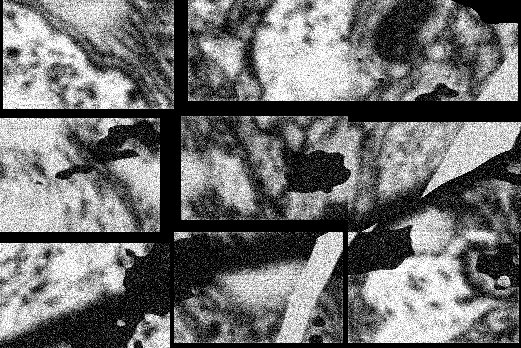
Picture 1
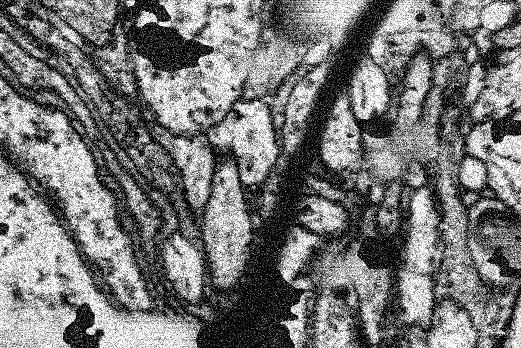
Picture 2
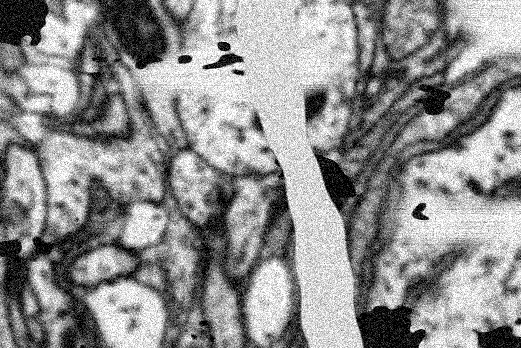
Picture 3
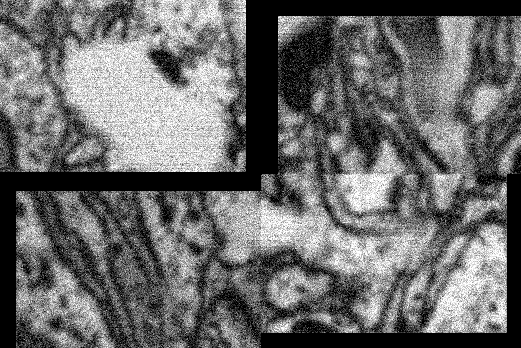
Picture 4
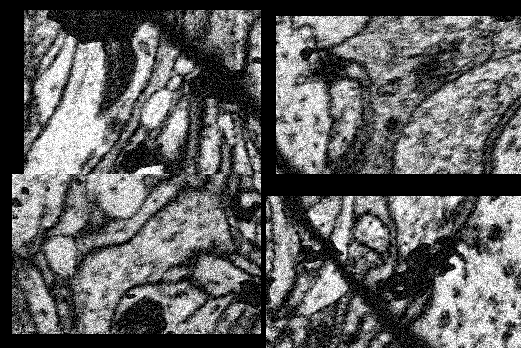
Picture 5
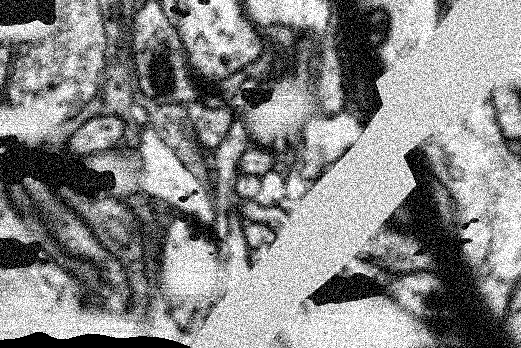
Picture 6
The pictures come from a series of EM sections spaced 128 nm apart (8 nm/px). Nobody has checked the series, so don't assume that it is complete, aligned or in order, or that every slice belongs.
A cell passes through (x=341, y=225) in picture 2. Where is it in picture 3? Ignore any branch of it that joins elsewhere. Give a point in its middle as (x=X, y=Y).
(x=94, y=267)

